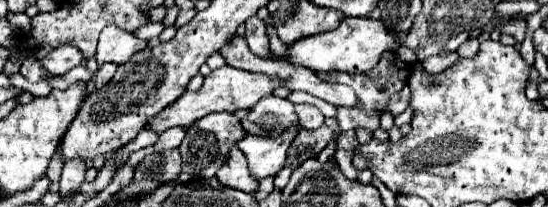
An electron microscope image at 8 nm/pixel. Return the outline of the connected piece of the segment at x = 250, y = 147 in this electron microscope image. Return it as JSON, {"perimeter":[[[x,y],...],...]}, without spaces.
{"perimeter":[[[289,129],[275,139],[245,135],[241,141],[237,141],[237,147],[247,157],[251,177],[255,181],[261,181],[265,177],[275,177],[285,167],[287,149],[293,143],[293,139],[295,139],[295,129]]]}

